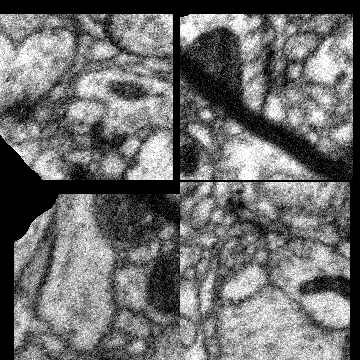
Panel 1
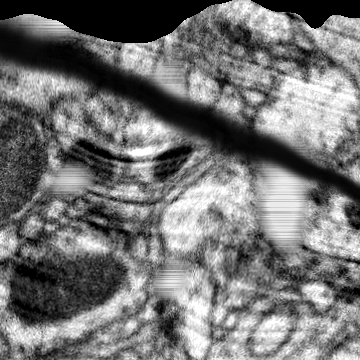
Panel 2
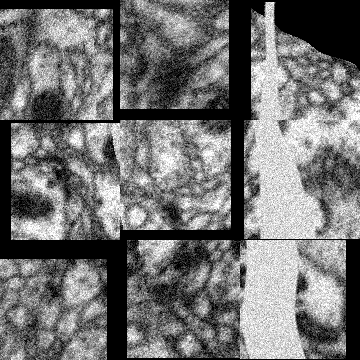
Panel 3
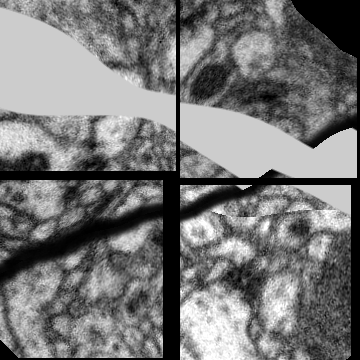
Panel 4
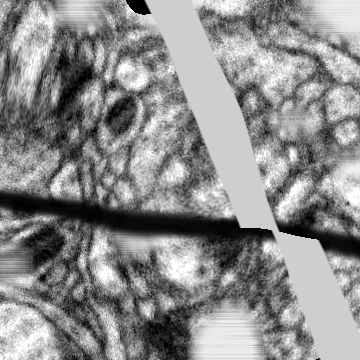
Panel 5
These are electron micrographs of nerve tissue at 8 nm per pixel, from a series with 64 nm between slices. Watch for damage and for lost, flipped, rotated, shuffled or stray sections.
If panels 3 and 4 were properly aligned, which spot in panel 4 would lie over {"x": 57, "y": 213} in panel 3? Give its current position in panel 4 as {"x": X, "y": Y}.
{"x": 197, "y": 302}

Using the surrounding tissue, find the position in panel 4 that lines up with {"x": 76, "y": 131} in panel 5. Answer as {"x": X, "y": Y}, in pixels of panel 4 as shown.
{"x": 167, "y": 53}

